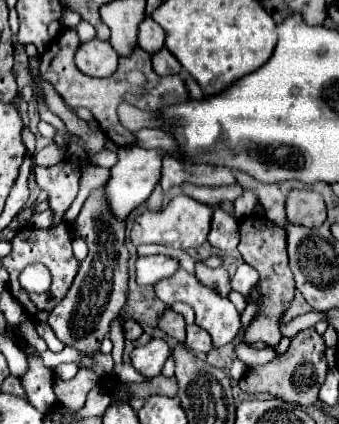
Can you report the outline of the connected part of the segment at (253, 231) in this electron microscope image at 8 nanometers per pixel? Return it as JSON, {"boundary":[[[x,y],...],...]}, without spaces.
{"boundary":[[[248,216],[248,218],[240,220],[240,238],[242,240],[240,240],[238,250],[244,258],[244,262],[248,262],[250,266],[254,266],[260,272],[258,290],[252,290],[250,296],[262,296],[258,316],[252,322],[252,326],[248,326],[244,330],[242,338],[246,344],[254,344],[260,340],[260,342],[266,342],[268,346],[276,346],[282,338],[282,334],[278,330],[278,324],[280,324],[278,320],[294,296],[294,276],[288,266],[286,230],[282,226],[272,224],[264,216]]]}

